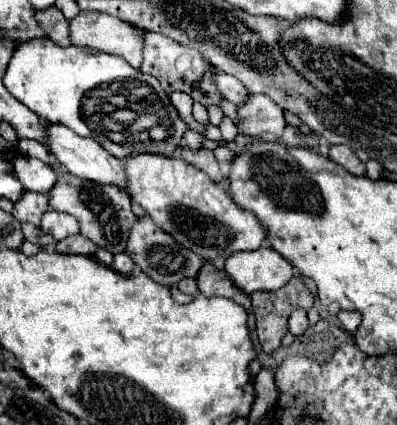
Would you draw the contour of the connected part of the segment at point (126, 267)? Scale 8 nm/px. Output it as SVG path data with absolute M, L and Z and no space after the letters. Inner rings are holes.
M121 252L121 254L117 254L117 256L115 256L113 270L121 272L121 274L131 274L131 272L133 272L133 268L135 268L135 264L133 264L133 260L129 258L129 254Z

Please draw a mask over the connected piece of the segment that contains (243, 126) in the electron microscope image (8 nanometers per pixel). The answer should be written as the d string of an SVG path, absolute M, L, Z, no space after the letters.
M251 94L249 102L239 106L237 130L251 136L281 138L287 122L281 106L263 94Z

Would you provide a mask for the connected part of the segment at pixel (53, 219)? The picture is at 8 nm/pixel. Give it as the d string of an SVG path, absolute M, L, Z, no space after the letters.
M49 210L41 218L41 230L45 234L51 234L55 240L61 240L61 238L67 238L67 236L79 234L79 222L69 214Z

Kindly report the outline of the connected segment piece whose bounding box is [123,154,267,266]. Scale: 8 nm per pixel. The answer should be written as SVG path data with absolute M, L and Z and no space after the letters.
M139 154L123 160L131 200L141 204L157 226L177 238L181 246L201 254L211 264L223 266L229 254L239 250L257 250L267 240L267 228L255 218L255 214L239 208L223 186L185 160L157 154Z

